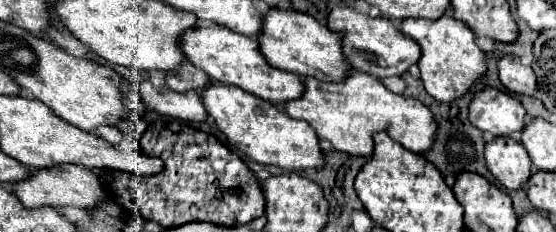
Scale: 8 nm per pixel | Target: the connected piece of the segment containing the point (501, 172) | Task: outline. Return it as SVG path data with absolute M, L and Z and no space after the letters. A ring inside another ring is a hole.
M494 137L484 149L486 167L506 187L518 189L532 175L532 161L524 145L512 137Z

